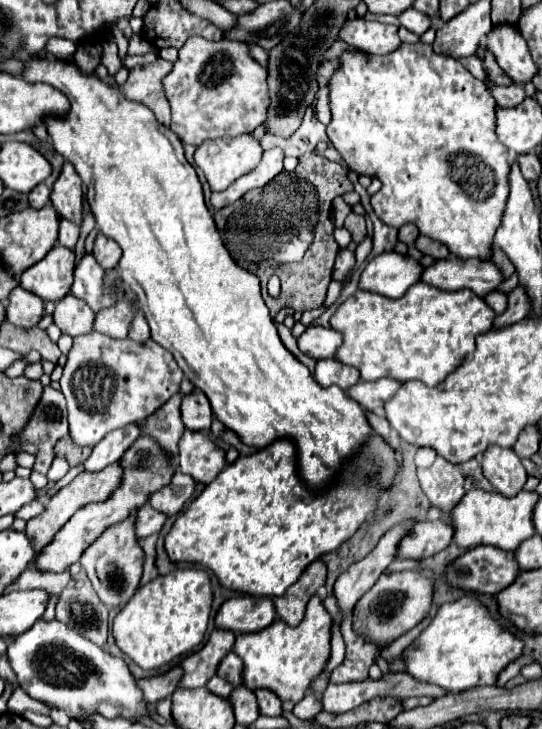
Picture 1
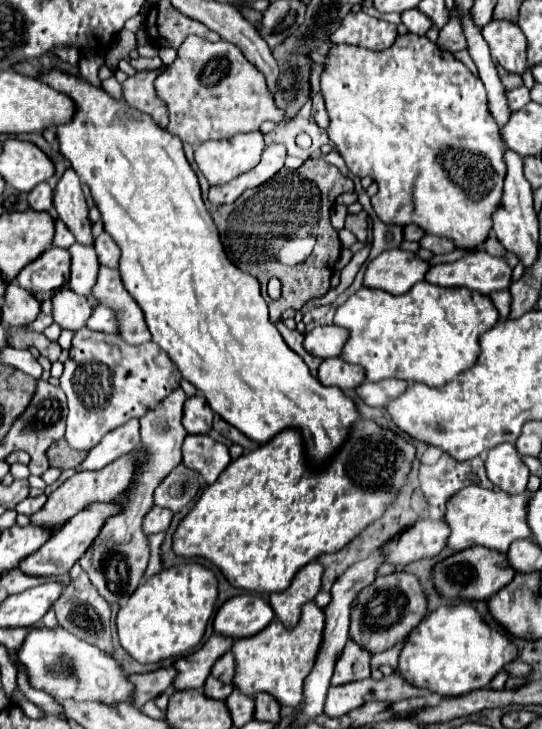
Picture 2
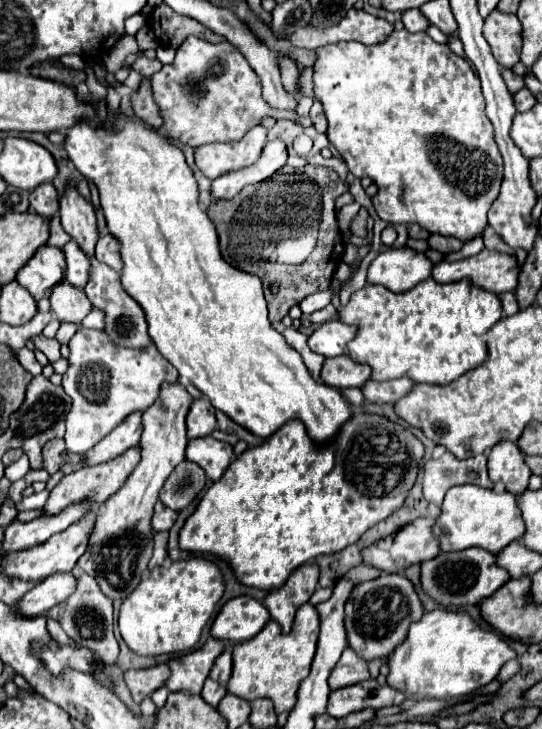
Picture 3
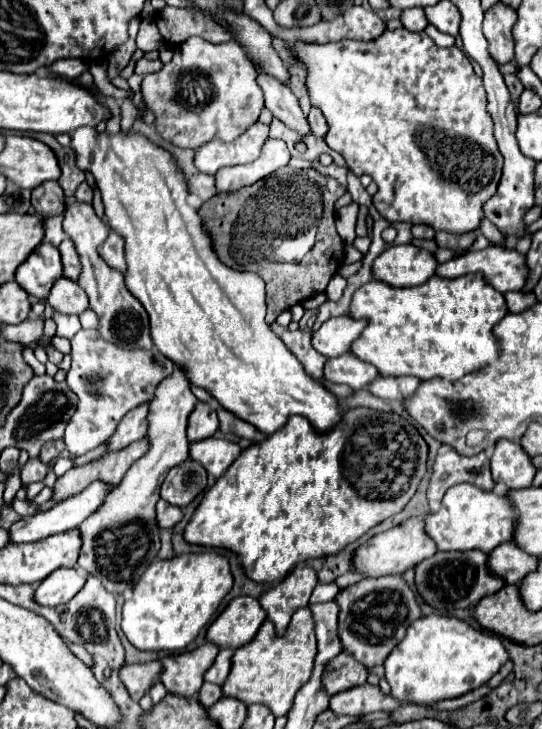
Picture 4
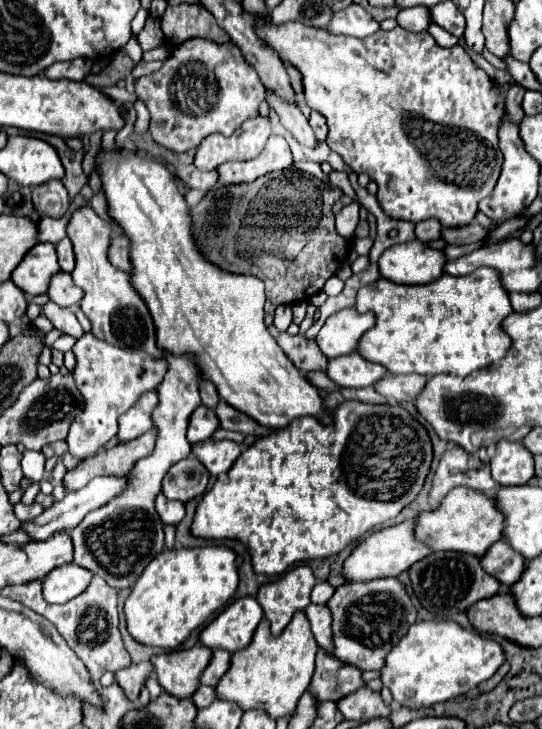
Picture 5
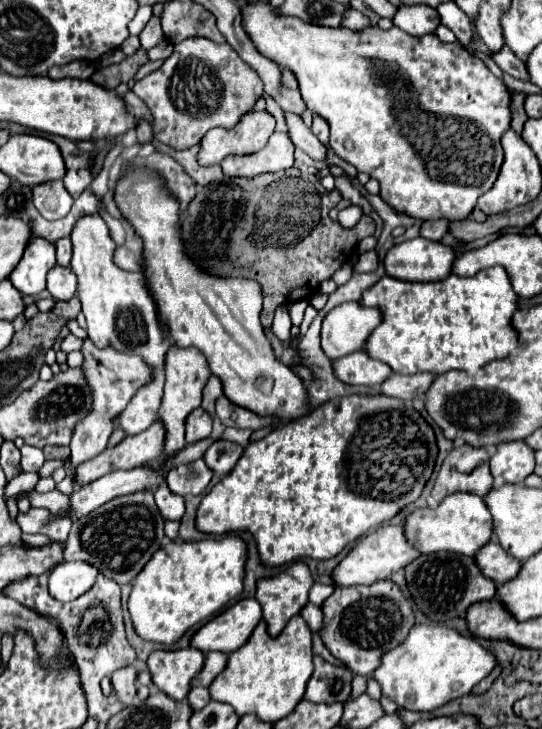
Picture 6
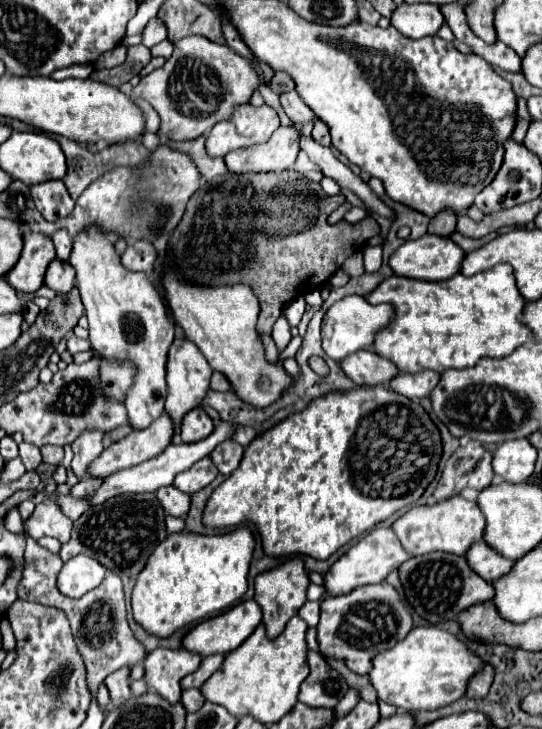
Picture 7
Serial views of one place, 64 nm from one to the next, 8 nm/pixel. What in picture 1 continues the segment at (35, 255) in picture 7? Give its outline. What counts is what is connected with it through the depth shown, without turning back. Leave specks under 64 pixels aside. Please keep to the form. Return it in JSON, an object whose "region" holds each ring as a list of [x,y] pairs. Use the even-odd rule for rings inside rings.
{"region":[[[54,246],[38,264],[20,276],[20,286],[42,300],[58,302],[70,292],[74,272],[74,250]]]}

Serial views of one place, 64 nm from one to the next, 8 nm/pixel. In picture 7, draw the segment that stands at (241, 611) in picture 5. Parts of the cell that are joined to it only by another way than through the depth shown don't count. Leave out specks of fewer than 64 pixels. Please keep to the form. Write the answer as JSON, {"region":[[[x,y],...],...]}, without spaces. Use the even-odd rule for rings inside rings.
{"region":[[[244,600],[244,602],[224,610],[222,614],[218,614],[218,616],[214,616],[210,620],[204,620],[198,626],[194,626],[184,636],[182,644],[184,644],[186,650],[192,650],[192,652],[200,654],[202,658],[210,656],[210,654],[228,654],[228,652],[236,650],[254,632],[254,628],[260,624],[260,620],[262,620],[260,606],[254,600]]]}

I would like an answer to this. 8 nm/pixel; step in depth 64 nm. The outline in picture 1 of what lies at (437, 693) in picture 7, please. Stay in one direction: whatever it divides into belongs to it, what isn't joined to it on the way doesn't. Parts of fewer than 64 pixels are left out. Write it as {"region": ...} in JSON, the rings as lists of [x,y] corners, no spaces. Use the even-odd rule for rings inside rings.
{"region":[[[462,596],[460,600],[442,604],[430,626],[414,640],[406,650],[408,650],[408,674],[416,676],[420,680],[430,680],[434,684],[440,684],[442,688],[450,692],[462,692],[474,686],[494,686],[498,682],[498,674],[514,662],[522,654],[524,642],[504,624],[500,624],[488,608],[474,596]]]}

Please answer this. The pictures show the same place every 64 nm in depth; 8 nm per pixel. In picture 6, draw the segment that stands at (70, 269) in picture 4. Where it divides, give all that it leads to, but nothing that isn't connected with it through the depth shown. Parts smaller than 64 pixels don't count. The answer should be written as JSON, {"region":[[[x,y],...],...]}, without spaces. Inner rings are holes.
{"region":[[[60,238],[56,242],[56,252],[58,252],[58,266],[68,268],[70,258],[72,258],[72,242],[68,238]]]}

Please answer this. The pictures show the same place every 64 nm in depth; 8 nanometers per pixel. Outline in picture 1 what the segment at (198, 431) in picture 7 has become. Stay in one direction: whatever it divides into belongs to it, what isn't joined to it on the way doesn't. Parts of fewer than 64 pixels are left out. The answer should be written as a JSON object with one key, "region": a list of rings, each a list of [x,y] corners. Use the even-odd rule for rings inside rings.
{"region":[[[194,388],[192,394],[186,394],[182,398],[182,422],[190,430],[208,430],[212,424],[214,412],[208,404],[208,398],[204,392]]]}

